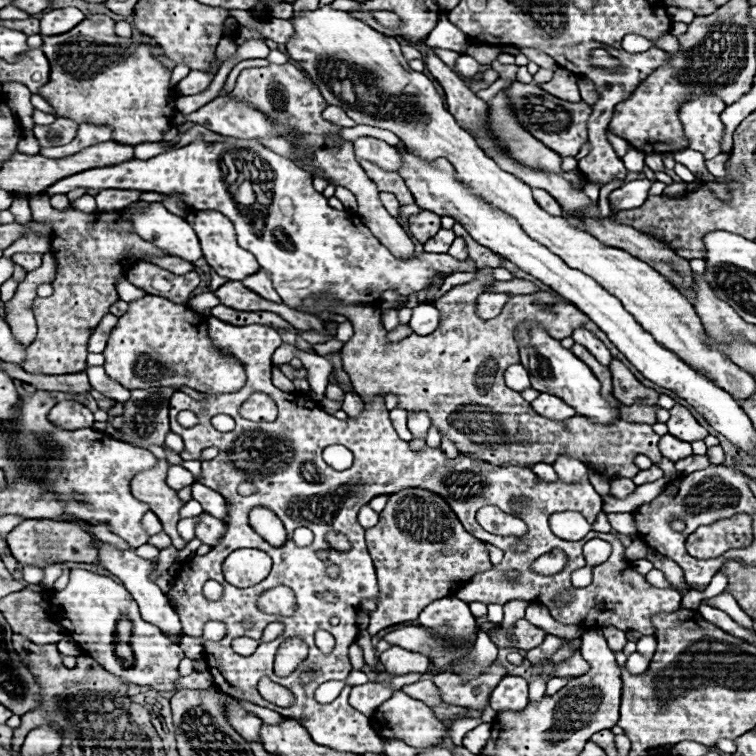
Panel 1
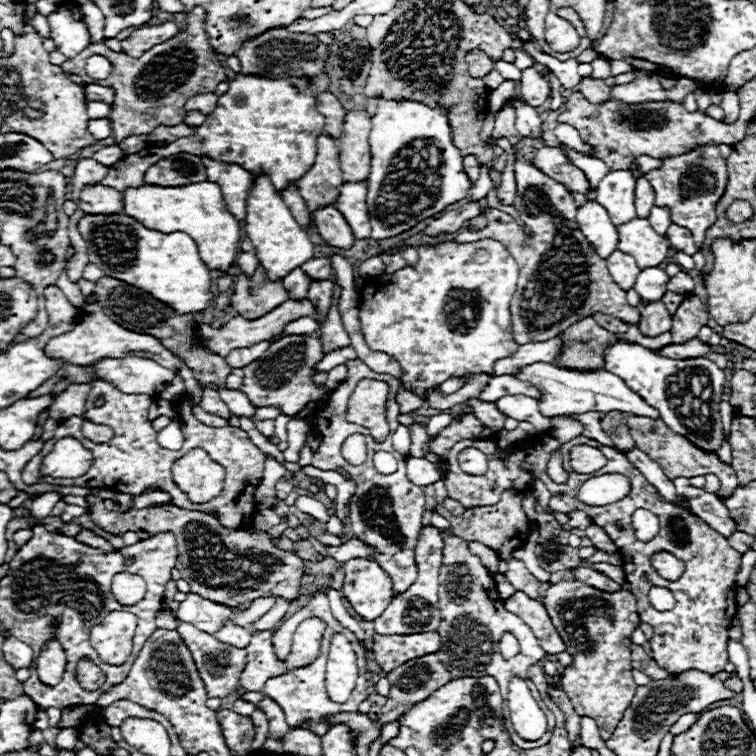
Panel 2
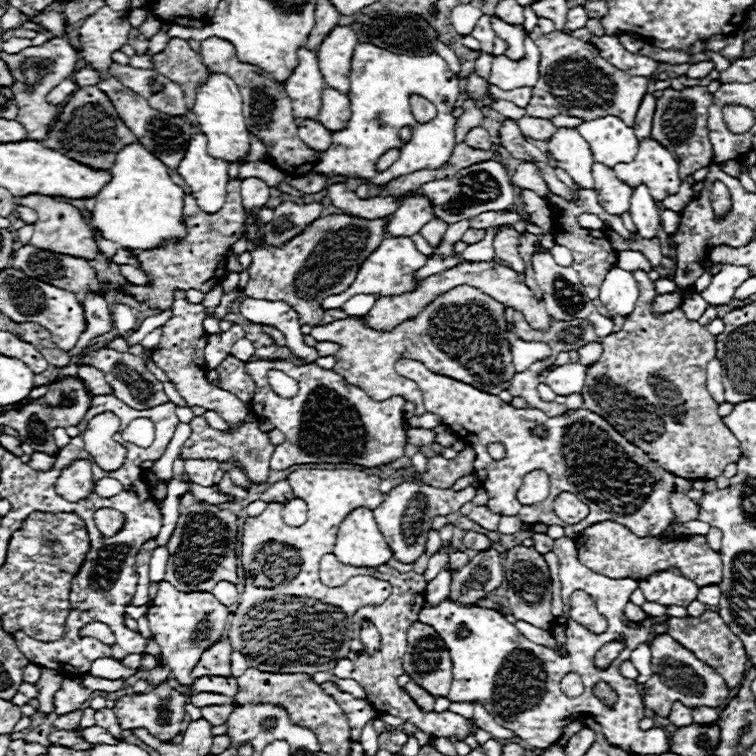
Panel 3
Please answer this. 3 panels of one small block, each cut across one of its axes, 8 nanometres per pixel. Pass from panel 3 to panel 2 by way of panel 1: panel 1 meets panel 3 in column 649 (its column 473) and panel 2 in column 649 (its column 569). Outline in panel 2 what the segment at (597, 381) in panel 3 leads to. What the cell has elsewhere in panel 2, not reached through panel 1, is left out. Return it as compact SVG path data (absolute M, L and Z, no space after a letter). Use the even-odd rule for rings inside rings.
M650 302L640 312L640 332L644 336L658 336L672 328L672 316L662 302ZM630 416L628 418L628 428L630 428L630 434L632 434L636 446L640 446L644 452L648 452L648 456L652 456L652 460L656 460L660 464L660 468L664 470L664 474L670 480L680 478L680 476L692 478L692 476L716 474L721 482L720 490L716 495L721 501L728 498L728 494L732 494L732 488L738 486L736 472L730 464L722 462L714 452L704 452L698 446L694 446L690 440L686 440L684 436L672 432L662 420L648 420L648 418L642 418L642 416Z

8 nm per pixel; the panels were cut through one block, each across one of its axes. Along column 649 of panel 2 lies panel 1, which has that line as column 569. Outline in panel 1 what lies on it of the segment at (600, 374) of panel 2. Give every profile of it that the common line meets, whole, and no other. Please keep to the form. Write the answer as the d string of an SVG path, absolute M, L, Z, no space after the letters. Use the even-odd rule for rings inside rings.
M544 392L532 402L532 408L540 416L546 416L546 418L552 418L552 420L566 420L566 418L570 418L570 416L576 414L574 408L570 408L570 404L566 404L558 396L544 394Z

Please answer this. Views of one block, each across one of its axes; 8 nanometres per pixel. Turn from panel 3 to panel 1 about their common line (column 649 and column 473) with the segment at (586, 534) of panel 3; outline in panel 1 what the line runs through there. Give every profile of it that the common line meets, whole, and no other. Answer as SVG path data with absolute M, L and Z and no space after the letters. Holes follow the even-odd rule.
M406 488L388 498L376 526L366 530L366 546L378 576L376 610L370 612L368 632L376 632L416 620L430 602L452 596L458 582L468 582L474 574L490 570L486 544L464 530L450 506L434 492Z

